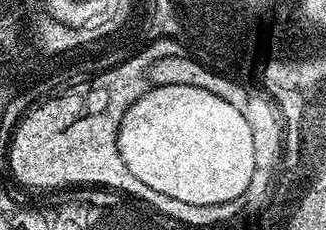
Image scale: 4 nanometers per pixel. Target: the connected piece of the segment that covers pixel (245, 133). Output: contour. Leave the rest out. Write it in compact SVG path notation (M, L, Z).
M187 84L154 86L130 102L117 130L117 144L123 164L131 168L131 176L139 176L139 180L149 182L149 186L157 186L164 196L174 197L184 204L222 205L243 197L255 172L255 135L244 113L227 104L227 100Z

